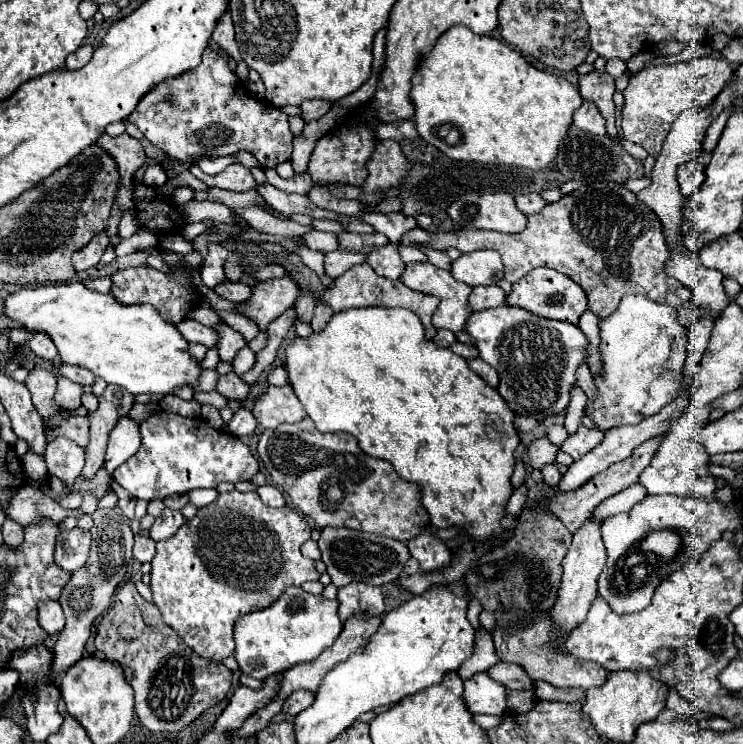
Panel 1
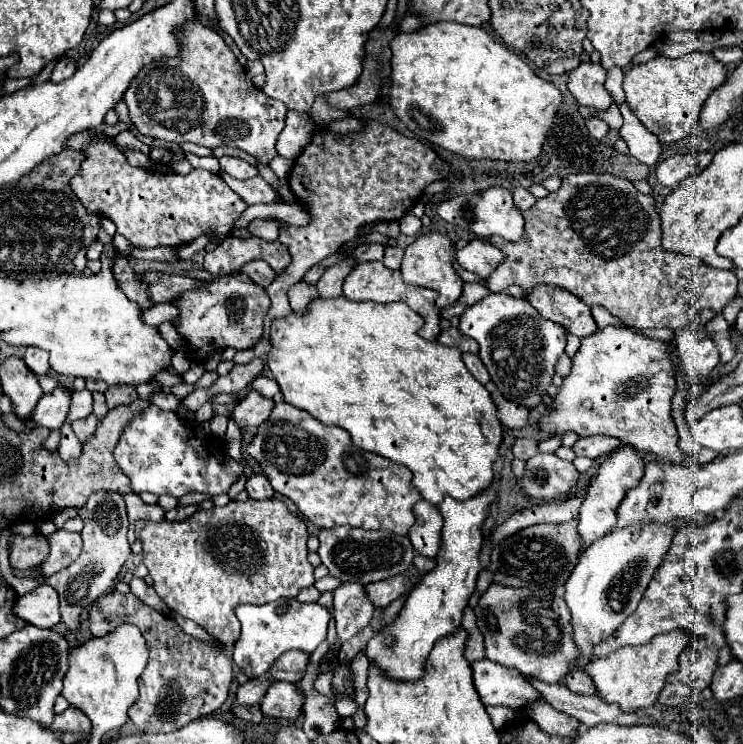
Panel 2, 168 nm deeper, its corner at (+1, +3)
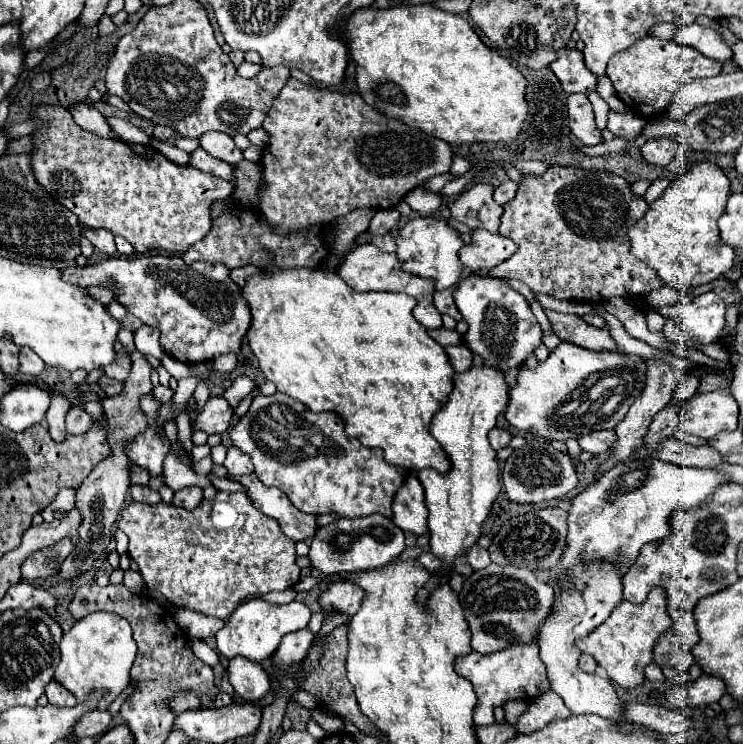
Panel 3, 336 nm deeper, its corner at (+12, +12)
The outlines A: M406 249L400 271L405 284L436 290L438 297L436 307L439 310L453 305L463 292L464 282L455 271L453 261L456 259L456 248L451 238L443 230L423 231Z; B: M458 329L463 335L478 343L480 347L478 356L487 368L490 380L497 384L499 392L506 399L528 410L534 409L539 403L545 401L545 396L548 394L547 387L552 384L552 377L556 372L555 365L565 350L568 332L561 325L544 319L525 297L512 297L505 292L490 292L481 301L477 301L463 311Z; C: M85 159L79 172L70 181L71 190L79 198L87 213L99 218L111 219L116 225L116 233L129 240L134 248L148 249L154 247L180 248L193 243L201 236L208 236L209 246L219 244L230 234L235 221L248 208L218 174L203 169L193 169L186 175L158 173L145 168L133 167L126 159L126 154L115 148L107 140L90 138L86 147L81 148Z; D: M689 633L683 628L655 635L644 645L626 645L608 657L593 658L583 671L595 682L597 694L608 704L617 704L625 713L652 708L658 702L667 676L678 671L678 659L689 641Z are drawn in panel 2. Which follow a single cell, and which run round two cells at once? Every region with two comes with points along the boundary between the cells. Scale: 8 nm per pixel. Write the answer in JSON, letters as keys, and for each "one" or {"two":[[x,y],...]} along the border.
{"A":"one","B":"one","C":"one","D":"one"}

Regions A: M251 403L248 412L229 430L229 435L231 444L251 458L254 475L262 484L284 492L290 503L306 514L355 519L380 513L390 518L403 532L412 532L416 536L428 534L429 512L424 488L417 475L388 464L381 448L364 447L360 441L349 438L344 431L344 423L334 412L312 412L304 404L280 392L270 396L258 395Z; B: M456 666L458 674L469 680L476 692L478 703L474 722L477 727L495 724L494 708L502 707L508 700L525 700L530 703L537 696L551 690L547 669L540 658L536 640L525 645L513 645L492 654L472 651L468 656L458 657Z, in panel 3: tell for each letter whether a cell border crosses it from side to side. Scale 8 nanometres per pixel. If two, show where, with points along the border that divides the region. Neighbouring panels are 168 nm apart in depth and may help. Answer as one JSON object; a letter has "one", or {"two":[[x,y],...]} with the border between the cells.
{"A":{"two":[[408,472],[401,486],[393,495],[391,519]]},"B":"one"}

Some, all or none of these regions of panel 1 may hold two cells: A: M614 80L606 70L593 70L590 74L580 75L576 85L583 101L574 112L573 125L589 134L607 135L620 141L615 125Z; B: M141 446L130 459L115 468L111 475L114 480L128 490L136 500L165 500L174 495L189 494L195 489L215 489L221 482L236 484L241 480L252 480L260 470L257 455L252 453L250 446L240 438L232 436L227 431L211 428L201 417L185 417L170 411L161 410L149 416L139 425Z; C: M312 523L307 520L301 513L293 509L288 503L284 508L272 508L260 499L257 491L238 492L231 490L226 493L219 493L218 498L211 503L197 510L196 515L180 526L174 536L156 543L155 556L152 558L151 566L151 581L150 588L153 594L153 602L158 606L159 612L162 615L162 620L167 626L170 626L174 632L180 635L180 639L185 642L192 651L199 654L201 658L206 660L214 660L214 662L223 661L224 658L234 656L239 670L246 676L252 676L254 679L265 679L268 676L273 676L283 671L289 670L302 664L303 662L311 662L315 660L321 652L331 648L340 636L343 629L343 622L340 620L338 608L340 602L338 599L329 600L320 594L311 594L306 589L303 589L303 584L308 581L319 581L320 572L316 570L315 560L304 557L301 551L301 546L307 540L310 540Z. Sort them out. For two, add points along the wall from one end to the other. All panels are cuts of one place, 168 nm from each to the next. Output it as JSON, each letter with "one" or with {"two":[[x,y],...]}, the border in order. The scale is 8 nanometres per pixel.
{"A":{"two":[[583,99],[587,98],[590,100],[599,110],[604,120],[604,129],[607,134]]},"B":"one","C":{"two":[[302,587],[288,586],[277,599],[266,607],[243,615],[233,627],[233,654]]}}

